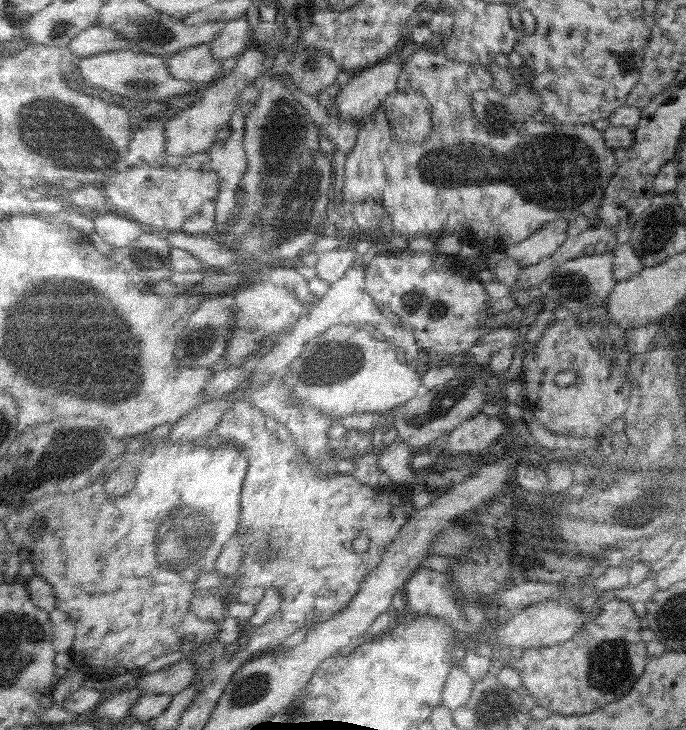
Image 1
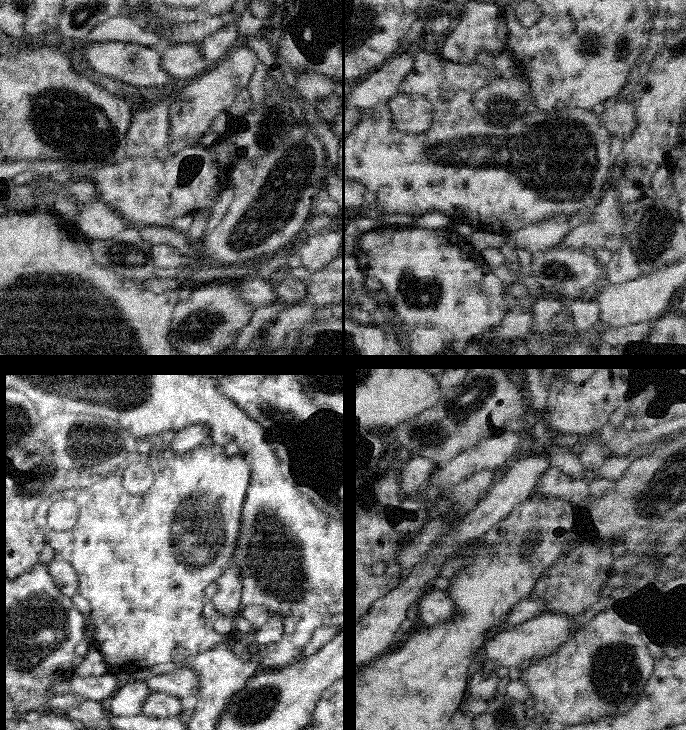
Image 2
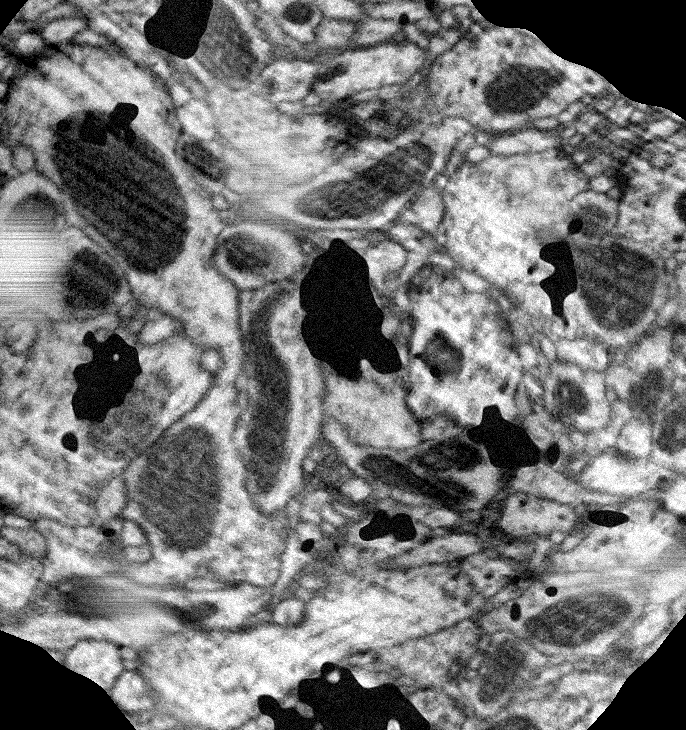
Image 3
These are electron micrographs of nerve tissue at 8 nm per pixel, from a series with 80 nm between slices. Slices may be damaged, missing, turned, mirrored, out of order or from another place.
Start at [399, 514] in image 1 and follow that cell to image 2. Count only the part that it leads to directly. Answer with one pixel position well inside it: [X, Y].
[23, 295]

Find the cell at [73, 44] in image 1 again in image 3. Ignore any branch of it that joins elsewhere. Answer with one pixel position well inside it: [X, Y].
[334, 5]

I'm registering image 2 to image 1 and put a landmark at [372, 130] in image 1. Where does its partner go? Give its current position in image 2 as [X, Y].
[368, 130]

